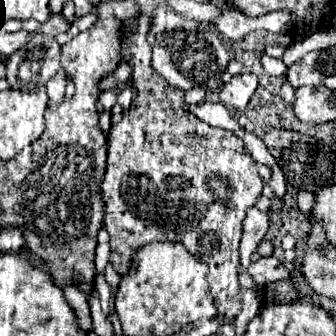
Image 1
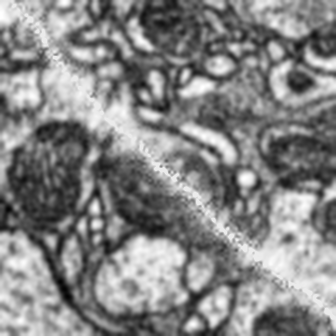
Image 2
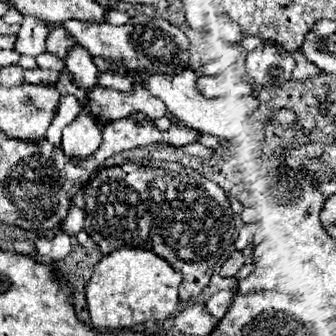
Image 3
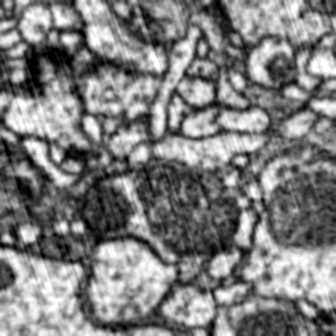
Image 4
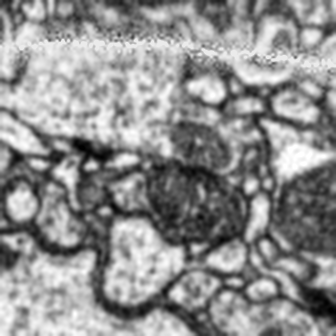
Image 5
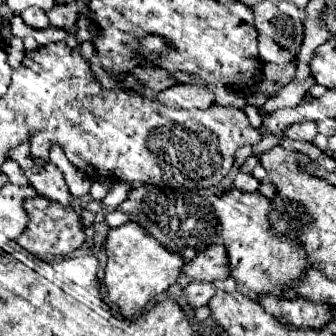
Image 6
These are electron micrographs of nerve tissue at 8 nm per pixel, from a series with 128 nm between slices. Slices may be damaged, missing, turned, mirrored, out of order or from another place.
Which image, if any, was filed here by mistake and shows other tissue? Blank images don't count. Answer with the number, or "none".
none

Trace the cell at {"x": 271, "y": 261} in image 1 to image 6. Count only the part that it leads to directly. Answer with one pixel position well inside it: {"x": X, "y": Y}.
{"x": 212, "y": 266}

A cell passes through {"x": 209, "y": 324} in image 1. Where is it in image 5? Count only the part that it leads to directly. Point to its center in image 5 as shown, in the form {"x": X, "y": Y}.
{"x": 258, "y": 291}

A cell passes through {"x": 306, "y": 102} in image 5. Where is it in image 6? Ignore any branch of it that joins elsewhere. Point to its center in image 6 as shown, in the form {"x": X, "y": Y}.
{"x": 306, "y": 131}

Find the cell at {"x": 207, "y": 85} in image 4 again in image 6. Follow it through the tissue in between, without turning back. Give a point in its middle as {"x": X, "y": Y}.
{"x": 184, "y": 96}

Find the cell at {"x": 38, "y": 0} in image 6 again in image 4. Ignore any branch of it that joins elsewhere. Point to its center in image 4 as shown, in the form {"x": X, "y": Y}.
{"x": 66, "y": 18}

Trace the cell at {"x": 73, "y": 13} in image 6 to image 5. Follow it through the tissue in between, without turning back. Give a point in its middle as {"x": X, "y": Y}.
{"x": 65, "y": 9}

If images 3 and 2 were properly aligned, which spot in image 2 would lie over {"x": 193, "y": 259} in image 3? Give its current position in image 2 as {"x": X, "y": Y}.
{"x": 206, "y": 247}

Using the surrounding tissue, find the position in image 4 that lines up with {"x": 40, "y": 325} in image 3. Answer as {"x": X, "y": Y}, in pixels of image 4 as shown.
{"x": 37, "y": 319}

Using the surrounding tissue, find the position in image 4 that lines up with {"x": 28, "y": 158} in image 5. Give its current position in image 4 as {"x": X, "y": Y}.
{"x": 16, "y": 174}

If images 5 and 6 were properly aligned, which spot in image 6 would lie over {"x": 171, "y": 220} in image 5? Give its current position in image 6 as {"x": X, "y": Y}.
{"x": 161, "y": 230}

